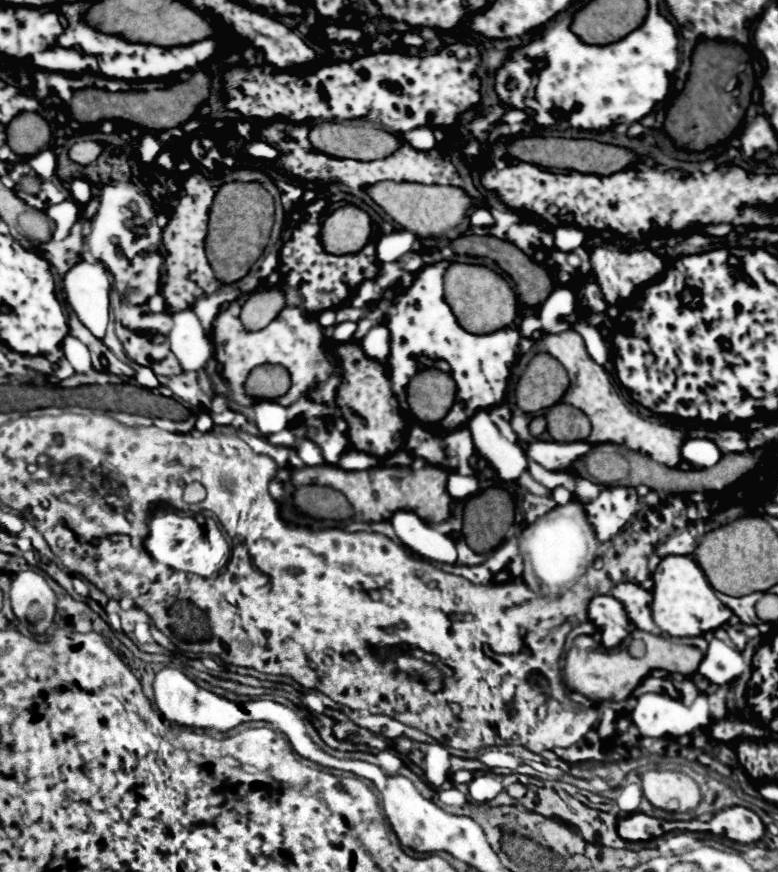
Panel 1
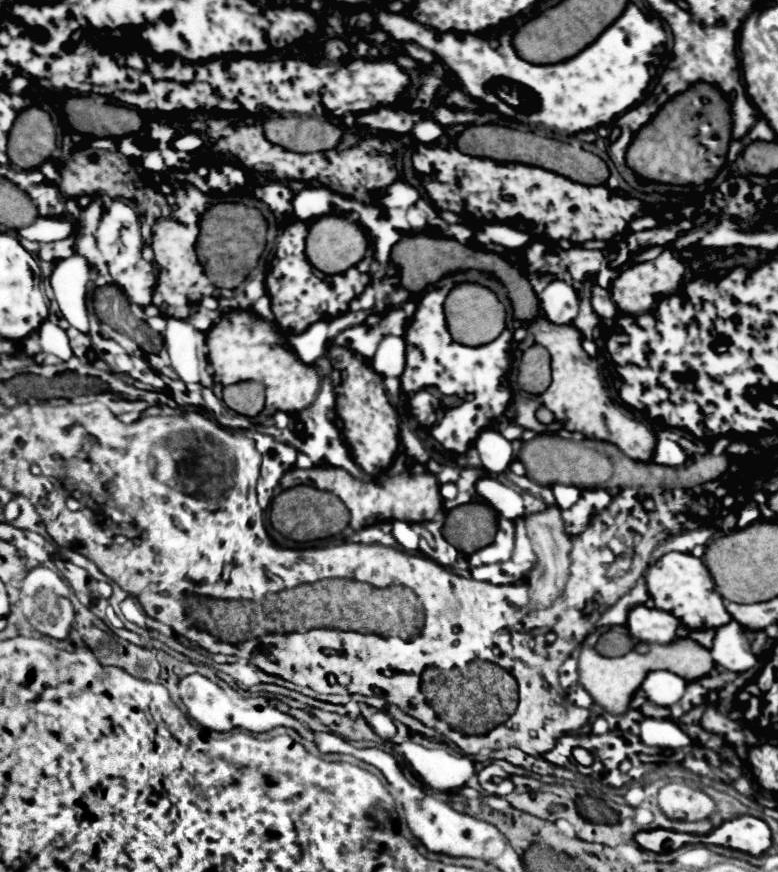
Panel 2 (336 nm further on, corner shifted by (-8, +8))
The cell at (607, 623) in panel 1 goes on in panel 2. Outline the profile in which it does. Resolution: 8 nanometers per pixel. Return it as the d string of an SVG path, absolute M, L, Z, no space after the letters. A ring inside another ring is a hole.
M644 604L634 606L628 612L628 632L636 642L656 642L656 644L666 644L676 640L676 628L680 620L674 618L672 614L658 610L658 608L648 608Z

